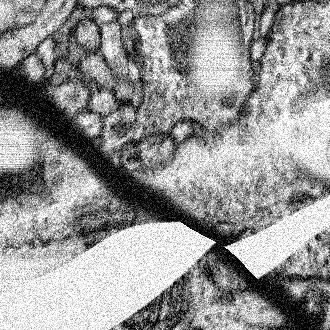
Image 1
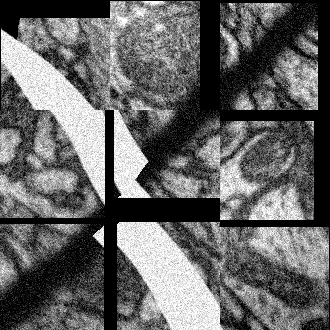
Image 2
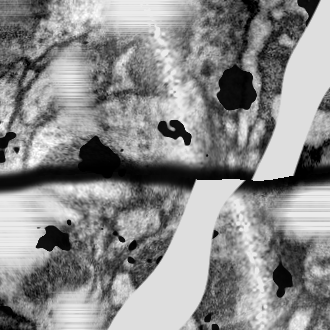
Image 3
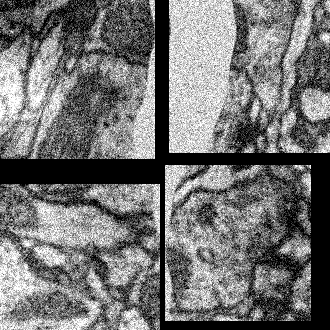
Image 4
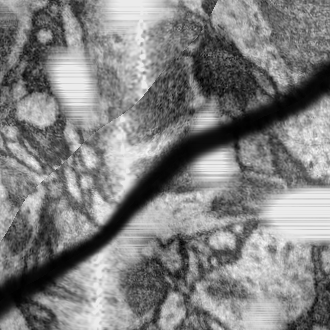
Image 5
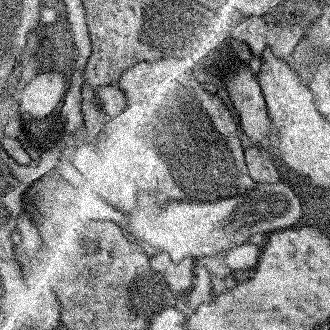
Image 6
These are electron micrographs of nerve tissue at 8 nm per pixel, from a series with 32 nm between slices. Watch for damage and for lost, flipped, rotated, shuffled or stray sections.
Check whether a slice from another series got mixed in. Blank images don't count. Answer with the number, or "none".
1

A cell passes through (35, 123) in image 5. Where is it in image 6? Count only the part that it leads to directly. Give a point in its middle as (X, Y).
(44, 92)

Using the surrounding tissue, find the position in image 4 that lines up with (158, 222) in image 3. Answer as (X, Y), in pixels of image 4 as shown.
(149, 257)

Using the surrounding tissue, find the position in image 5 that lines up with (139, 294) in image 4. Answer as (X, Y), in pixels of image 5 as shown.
(164, 280)

